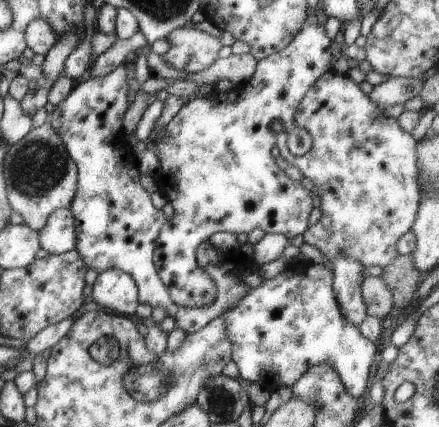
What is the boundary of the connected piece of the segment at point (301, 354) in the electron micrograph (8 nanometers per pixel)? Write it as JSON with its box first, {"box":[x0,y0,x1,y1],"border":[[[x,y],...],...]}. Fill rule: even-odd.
{"box":[219,262,380,398],"border":[[[293,262],[274,278],[262,279],[256,288],[250,287],[232,308],[228,308],[228,312],[219,316],[226,322],[226,334],[232,344],[231,360],[236,363],[238,376],[243,382],[254,382],[272,393],[281,386],[291,387],[308,368],[326,362],[339,374],[346,392],[354,398],[361,398],[380,345],[368,340],[357,326],[344,318],[334,296],[333,280],[332,270],[322,264]]]}

